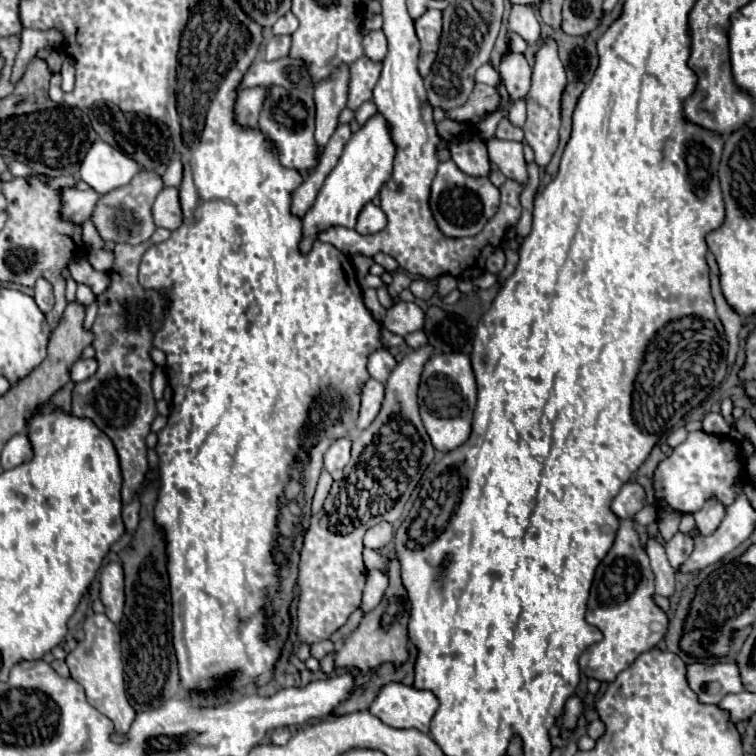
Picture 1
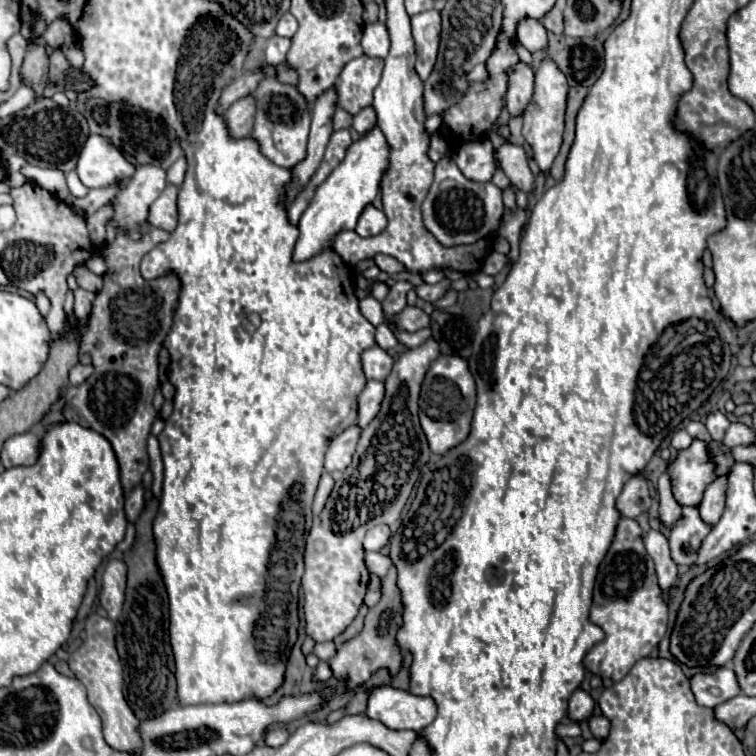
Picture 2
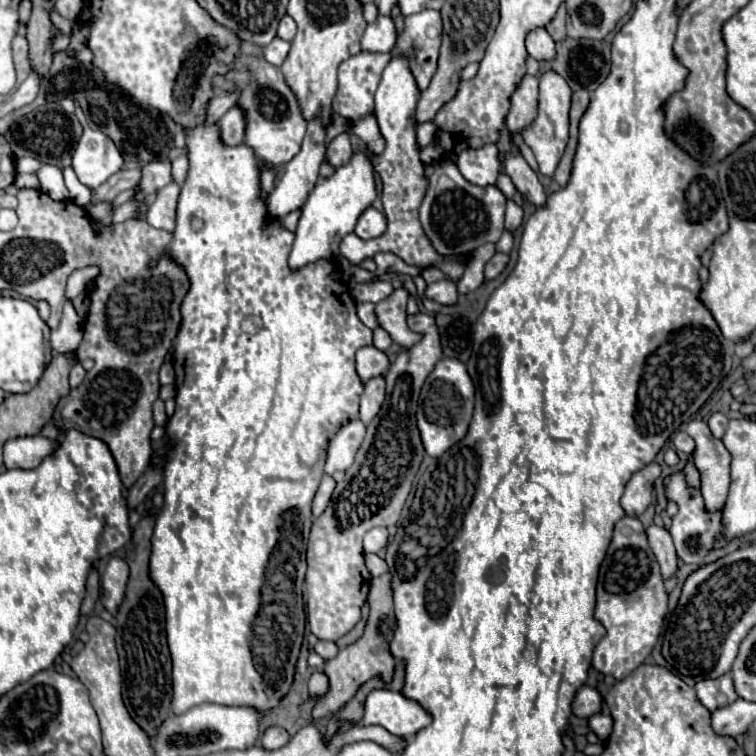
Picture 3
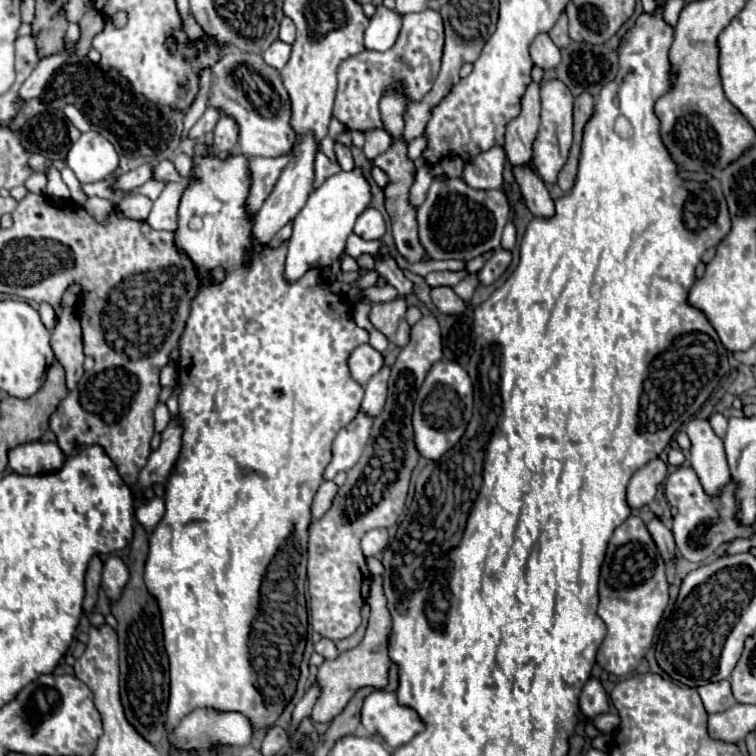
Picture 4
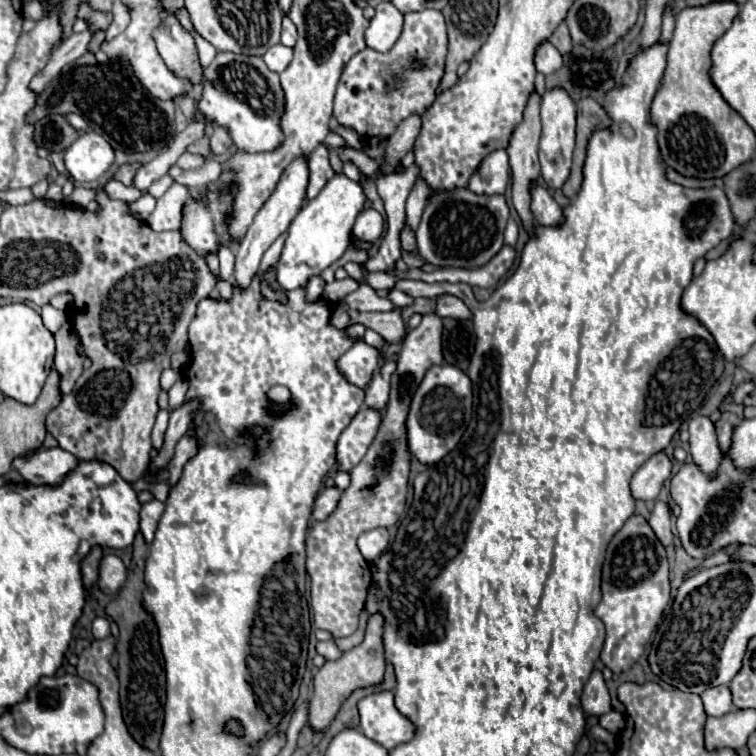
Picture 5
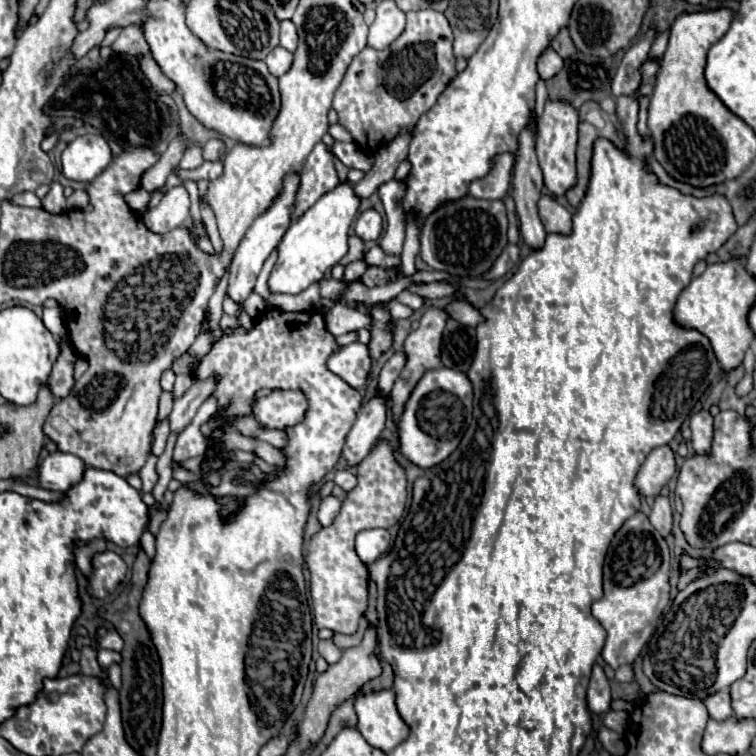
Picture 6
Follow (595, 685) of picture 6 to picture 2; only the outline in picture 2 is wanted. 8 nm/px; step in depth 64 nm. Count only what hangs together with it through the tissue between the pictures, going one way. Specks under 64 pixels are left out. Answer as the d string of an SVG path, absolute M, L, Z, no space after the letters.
M578 688L578 690L572 694L572 698L570 698L568 714L570 714L572 720L586 720L586 718L592 716L594 708L596 708L596 702L594 702L594 698L590 696L590 692Z

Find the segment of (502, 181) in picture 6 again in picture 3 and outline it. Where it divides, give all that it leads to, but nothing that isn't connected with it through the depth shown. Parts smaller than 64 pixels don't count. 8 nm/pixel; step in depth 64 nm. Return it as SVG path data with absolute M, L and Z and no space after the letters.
M488 144L478 150L462 150L458 154L456 162L460 174L476 186L494 186L500 170L502 170L502 160L496 144Z

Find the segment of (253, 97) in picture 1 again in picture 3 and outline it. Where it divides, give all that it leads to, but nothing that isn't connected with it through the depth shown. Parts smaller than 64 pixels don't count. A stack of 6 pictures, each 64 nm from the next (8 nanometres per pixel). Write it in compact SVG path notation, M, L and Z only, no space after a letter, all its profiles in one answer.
M230 108L218 122L220 140L226 146L240 146L244 142L244 112L240 108Z

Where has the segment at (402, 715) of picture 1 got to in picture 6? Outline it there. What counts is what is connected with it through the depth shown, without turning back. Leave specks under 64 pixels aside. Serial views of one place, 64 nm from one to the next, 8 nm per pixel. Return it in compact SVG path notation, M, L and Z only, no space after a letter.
M394 690L358 696L354 700L354 710L358 716L356 728L370 746L390 752L408 738L408 726L400 720Z

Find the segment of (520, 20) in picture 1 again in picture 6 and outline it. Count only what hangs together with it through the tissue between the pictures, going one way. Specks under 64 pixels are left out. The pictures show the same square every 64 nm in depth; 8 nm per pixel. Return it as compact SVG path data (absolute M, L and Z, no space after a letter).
M548 48L548 50L540 56L540 60L538 60L538 74L540 74L542 80L550 80L550 78L556 76L562 68L564 68L564 62L562 62L562 58L560 58L552 48Z

